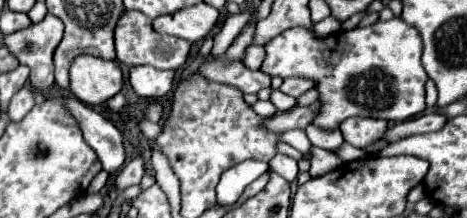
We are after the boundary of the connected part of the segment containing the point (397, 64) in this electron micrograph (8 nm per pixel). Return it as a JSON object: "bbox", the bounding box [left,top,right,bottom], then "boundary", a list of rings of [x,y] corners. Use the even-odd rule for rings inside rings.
{"bbox":[262,18,428,130],"boundary":[[[402,18],[392,20],[378,20],[364,28],[354,28],[346,32],[336,32],[330,36],[318,36],[312,28],[290,28],[272,38],[264,44],[266,60],[262,64],[262,72],[268,76],[280,76],[280,78],[306,78],[316,84],[316,90],[320,94],[320,110],[314,118],[314,126],[322,130],[336,130],[346,118],[350,116],[364,116],[364,118],[382,118],[382,120],[394,120],[402,122],[412,116],[418,116],[424,112],[424,84],[428,80],[426,72],[422,70],[420,56],[422,56],[422,36],[418,34],[418,28],[412,24],[406,24]]]}

